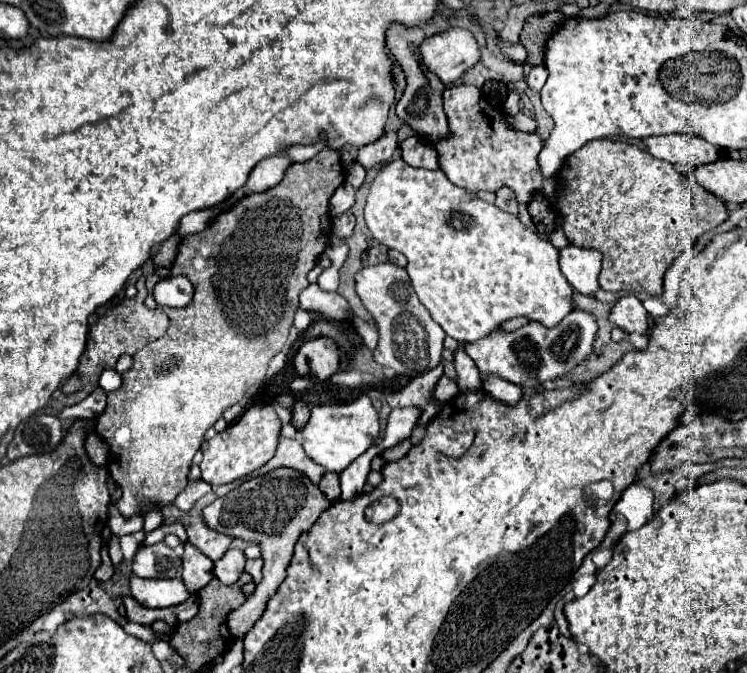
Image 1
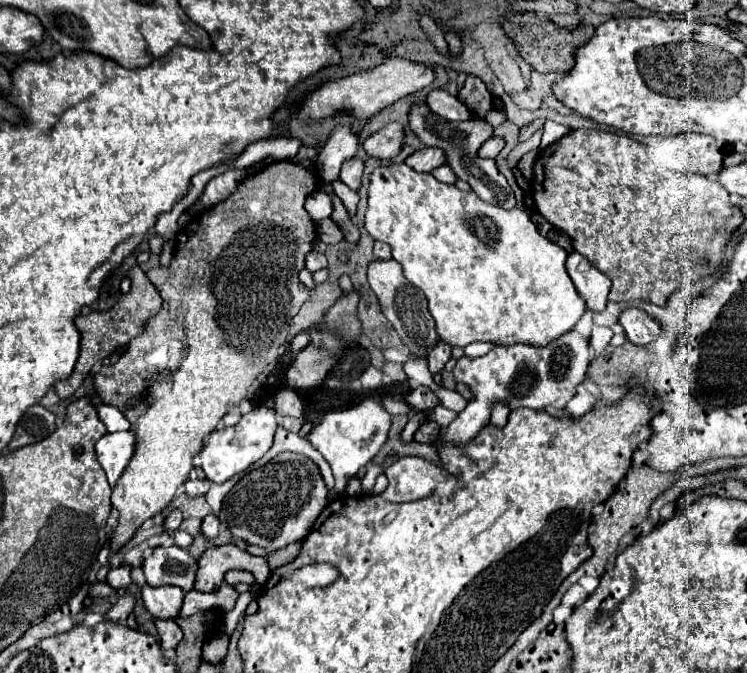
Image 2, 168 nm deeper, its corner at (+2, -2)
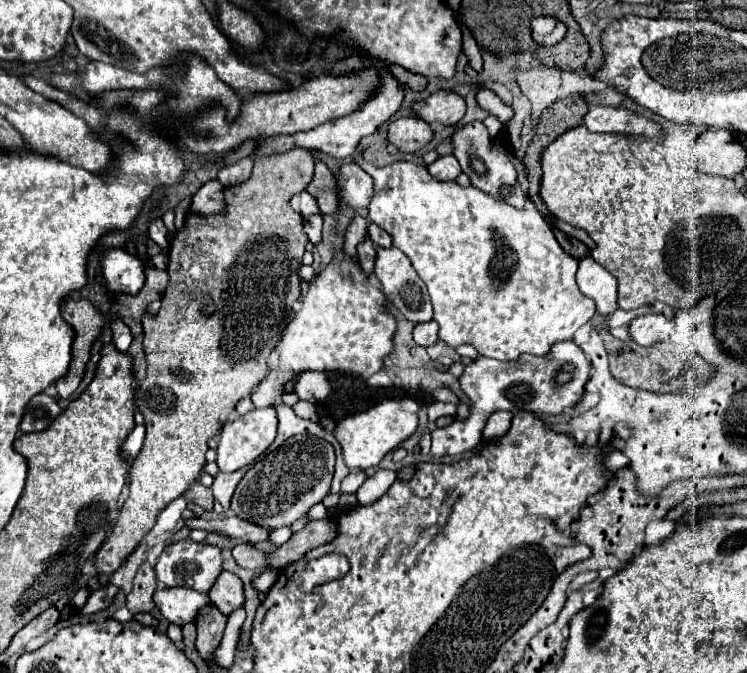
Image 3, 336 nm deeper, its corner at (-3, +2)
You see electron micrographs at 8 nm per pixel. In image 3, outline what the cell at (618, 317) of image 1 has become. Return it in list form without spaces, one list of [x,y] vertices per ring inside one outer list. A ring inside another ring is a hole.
[[[656,313],[640,315],[630,323],[632,339],[642,347],[650,347],[654,343],[666,341],[672,335],[672,331],[674,331],[674,321]]]

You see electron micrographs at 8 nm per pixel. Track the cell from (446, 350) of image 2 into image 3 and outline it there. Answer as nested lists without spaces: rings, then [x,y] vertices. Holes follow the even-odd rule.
[[[434,321],[414,325],[414,341],[422,347],[430,347],[438,341],[438,325]]]

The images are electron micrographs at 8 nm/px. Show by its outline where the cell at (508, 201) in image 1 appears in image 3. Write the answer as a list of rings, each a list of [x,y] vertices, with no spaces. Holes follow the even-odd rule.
[[[478,121],[468,123],[464,129],[454,133],[452,143],[454,143],[454,155],[456,155],[458,163],[462,165],[462,171],[472,179],[472,185],[476,189],[484,191],[486,195],[490,195],[494,199],[500,199],[500,195],[502,195],[502,201],[510,199],[510,201],[514,201],[516,207],[524,207],[524,203],[526,203],[524,191],[514,189],[516,187],[516,169],[504,153],[494,149],[484,123],[478,123]],[[520,199],[524,199],[524,201],[520,201]]]

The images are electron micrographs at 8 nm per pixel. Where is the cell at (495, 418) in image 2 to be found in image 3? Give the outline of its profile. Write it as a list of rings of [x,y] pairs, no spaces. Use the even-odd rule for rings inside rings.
[[[498,411],[498,413],[492,413],[486,421],[486,427],[484,427],[484,435],[482,435],[482,441],[492,441],[492,439],[498,439],[502,437],[508,429],[510,429],[510,423],[512,423],[512,415],[506,413],[506,411]]]

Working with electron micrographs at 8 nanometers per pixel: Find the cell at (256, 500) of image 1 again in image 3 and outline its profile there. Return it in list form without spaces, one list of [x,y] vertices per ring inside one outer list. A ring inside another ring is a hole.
[[[294,435],[282,447],[266,453],[248,469],[248,473],[236,487],[230,509],[240,519],[268,529],[292,525],[298,517],[306,515],[312,505],[320,503],[328,495],[334,461],[334,447],[328,441],[314,435]]]

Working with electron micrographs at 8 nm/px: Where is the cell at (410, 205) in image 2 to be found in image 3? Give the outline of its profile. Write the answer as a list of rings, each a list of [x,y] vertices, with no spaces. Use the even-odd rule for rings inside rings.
[[[358,154],[354,162],[360,167],[364,167],[374,177],[374,197],[372,197],[372,201],[368,205],[372,223],[376,223],[386,233],[390,233],[390,237],[394,241],[394,247],[398,247],[412,261],[412,267],[416,269],[416,273],[420,275],[420,279],[424,281],[424,285],[428,289],[428,295],[430,295],[430,301],[432,301],[432,307],[434,307],[434,321],[440,327],[438,337],[446,345],[450,345],[452,349],[468,343],[468,345],[474,345],[480,355],[492,357],[492,359],[498,359],[498,361],[516,361],[522,353],[546,355],[552,349],[554,343],[572,339],[574,333],[594,317],[594,313],[596,313],[594,301],[588,299],[586,295],[582,295],[576,281],[574,281],[574,275],[576,275],[576,269],[578,269],[578,259],[564,253],[564,249],[560,247],[560,243],[556,241],[556,237],[552,233],[552,227],[538,213],[536,207],[516,209],[516,207],[510,207],[504,201],[488,197],[486,193],[478,191],[476,187],[460,187],[456,181],[444,181],[444,183],[434,181],[432,175],[428,173],[428,169],[422,167],[422,165],[416,165],[416,163],[400,161],[400,163],[392,163],[392,165],[386,165],[386,167],[374,167],[363,158],[362,154]]]

